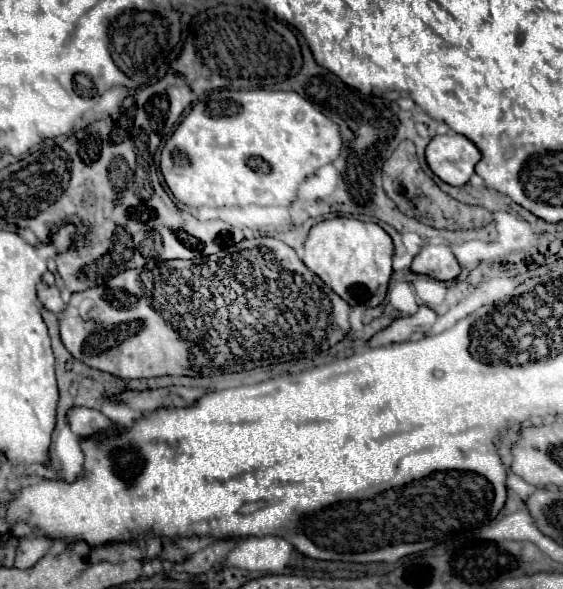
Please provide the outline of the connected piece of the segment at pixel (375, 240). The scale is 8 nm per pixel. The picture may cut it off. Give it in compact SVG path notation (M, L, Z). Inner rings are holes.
M356 218L322 220L310 228L304 244L304 264L318 274L338 296L350 306L378 306L388 288L392 274L392 238L376 222L362 222Z

